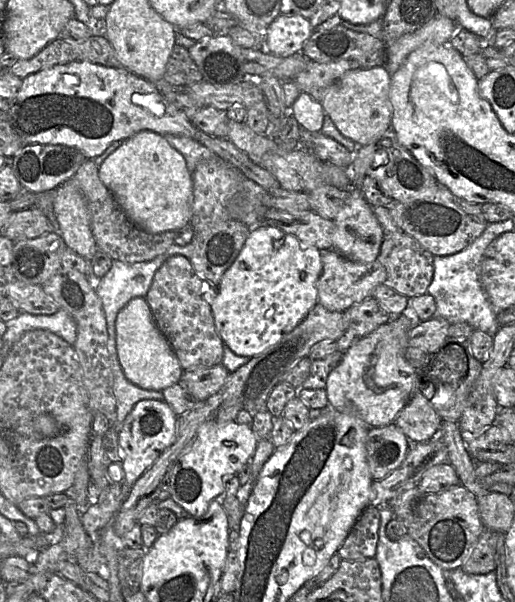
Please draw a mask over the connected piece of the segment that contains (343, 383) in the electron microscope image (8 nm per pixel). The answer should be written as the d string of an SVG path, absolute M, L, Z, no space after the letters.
M403 313L353 343L327 378L325 390L328 406L353 412L370 427L394 422L416 391L417 372L405 358L405 351L409 347L408 334L412 327L413 317Z

